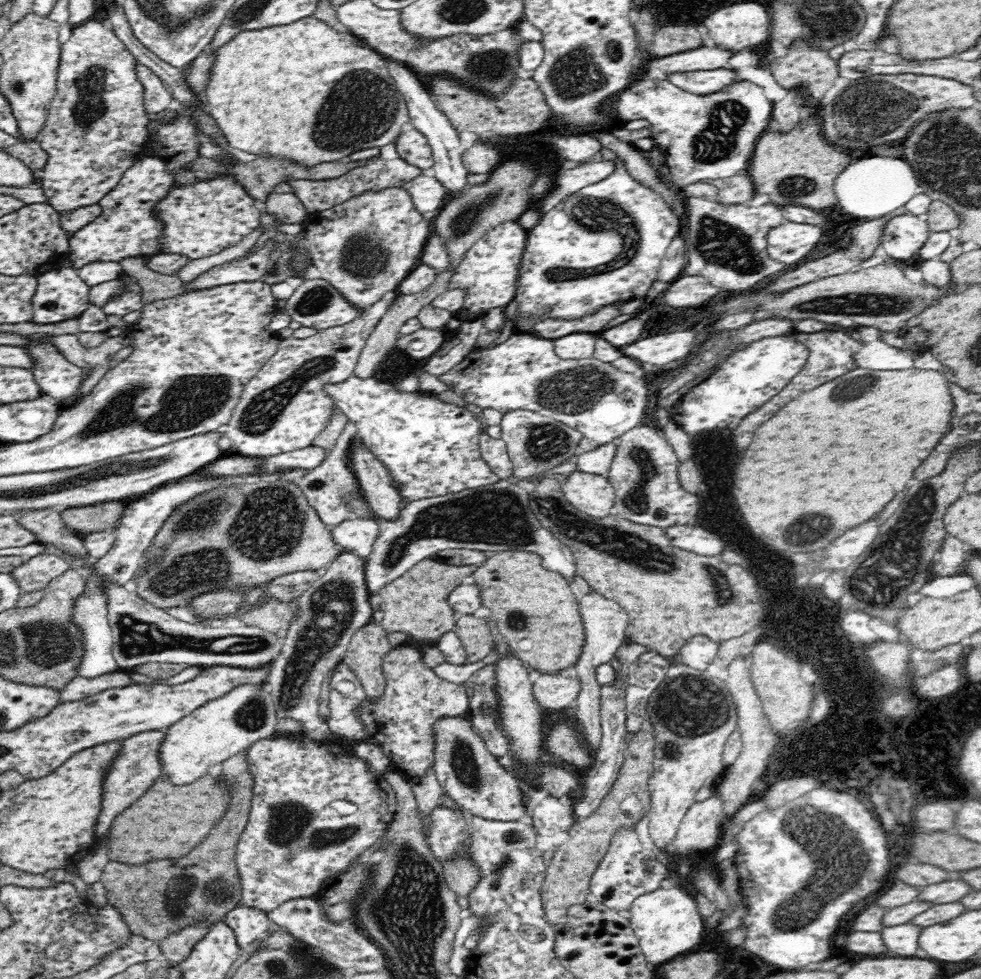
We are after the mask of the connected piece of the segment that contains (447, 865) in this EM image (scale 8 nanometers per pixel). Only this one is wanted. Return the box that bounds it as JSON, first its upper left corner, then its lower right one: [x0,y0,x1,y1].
[443,855,481,896]

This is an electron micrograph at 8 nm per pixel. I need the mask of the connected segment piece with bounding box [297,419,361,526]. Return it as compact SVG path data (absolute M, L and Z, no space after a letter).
M349 419L326 460L320 466L310 469L297 483L307 498L308 504L316 510L320 520L326 525L332 524L334 526L334 524L337 525L346 520L357 518L347 502L354 493L361 492L355 475L348 468L348 460L346 459L351 440L356 437L357 431L355 422Z

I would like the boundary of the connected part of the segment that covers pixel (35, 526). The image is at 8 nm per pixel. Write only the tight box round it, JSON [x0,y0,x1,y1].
[13,508,89,556]

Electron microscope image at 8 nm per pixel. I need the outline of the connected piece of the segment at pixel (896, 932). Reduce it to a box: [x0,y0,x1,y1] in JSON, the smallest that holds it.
[880,922,922,957]

